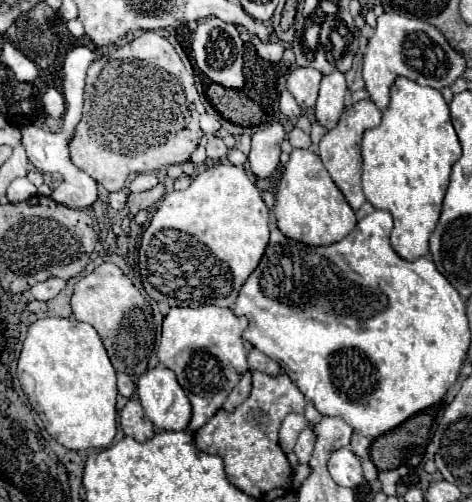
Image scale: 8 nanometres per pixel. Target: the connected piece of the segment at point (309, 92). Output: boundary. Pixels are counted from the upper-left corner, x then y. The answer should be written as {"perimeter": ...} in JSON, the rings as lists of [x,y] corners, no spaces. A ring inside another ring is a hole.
{"perimeter":[[[294,68],[290,72],[286,86],[302,110],[308,110],[316,104],[320,80],[322,80],[322,74],[314,68]]]}

